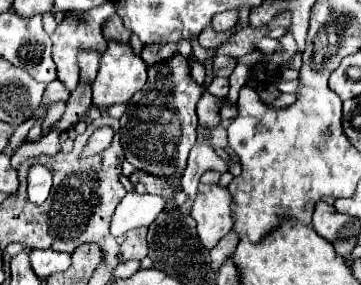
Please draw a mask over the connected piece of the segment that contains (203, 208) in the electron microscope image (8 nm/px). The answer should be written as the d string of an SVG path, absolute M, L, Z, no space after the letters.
M200 184L192 218L198 222L198 236L206 248L214 248L232 228L232 194L220 184Z

